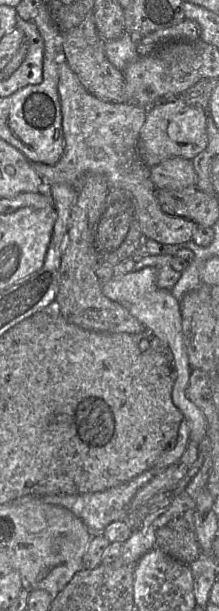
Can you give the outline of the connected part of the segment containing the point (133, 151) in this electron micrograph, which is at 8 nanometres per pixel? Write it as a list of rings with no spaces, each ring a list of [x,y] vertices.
[[[64,59],[60,60],[58,68],[58,93],[64,152],[55,164],[31,163],[42,178],[44,187],[62,183],[78,189],[86,174],[102,174],[107,178],[110,188],[125,189],[133,195],[144,237],[163,244],[180,244],[192,240],[197,224],[188,218],[167,214],[161,209],[155,196],[157,188],[150,179],[150,168],[140,158],[139,133],[148,110],[128,103],[107,102],[90,94]]]

